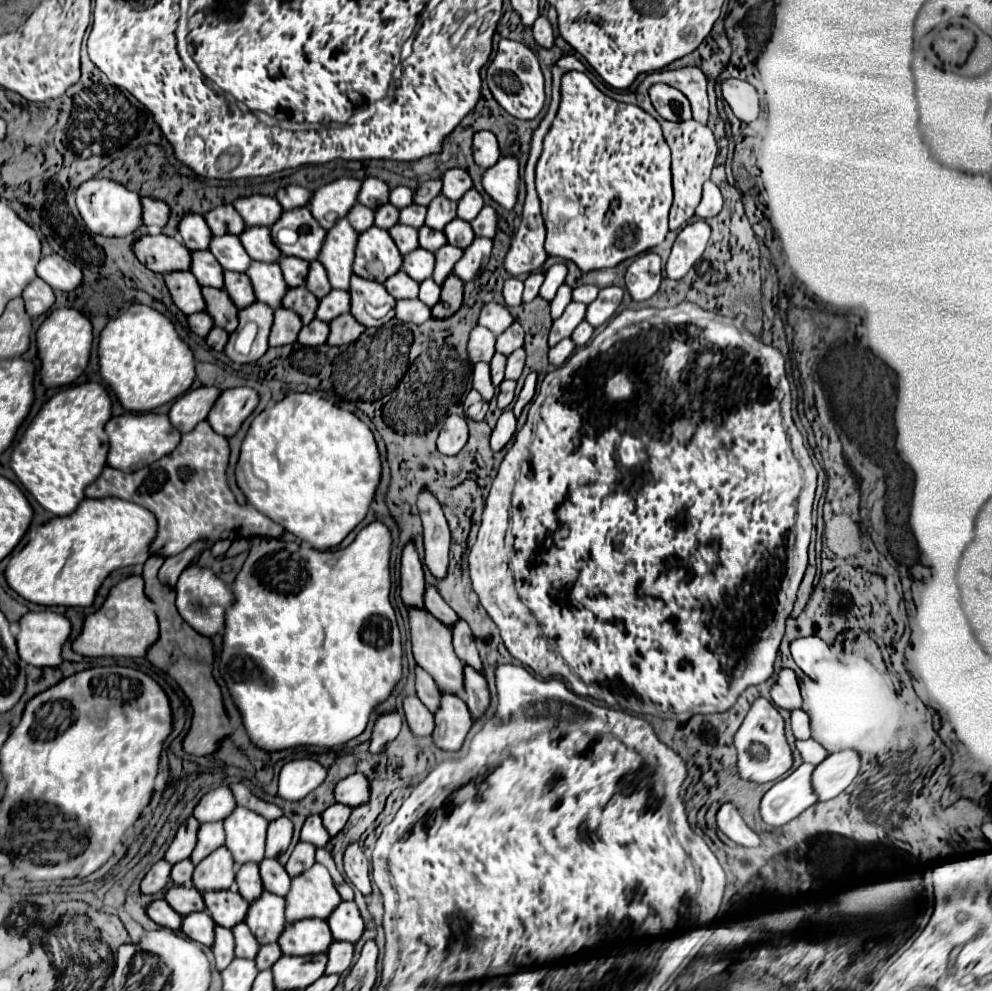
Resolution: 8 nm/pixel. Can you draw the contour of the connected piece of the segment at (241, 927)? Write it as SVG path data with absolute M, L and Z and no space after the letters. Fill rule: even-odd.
M242 921L242 923L234 925L232 933L234 933L234 939L236 939L236 949L234 949L236 957L254 959L254 957L256 957L256 953L258 953L258 949L260 949L260 945L258 945L256 937L250 933L248 925Z

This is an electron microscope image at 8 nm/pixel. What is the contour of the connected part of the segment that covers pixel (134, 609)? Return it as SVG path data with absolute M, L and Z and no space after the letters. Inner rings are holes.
M132 575L116 583L102 607L84 617L82 633L72 641L72 651L84 657L142 657L158 639L158 621L150 601L144 597L144 579Z

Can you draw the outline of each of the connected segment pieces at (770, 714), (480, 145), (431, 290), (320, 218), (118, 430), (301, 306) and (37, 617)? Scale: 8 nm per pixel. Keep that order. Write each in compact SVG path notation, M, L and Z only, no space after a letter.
M758 697L744 723L734 735L734 745L738 751L738 773L744 781L754 783L768 783L782 777L792 767L792 751L784 735L784 719L778 709L764 697Z
M490 131L474 133L474 137L472 137L472 157L474 157L474 163L482 169L488 169L498 161L500 149L498 149L498 141L496 141L494 133L490 133Z
M426 279L420 283L420 293L418 293L418 299L422 303L426 303L428 307L434 307L440 299L440 287L432 281L432 279Z
M340 177L332 183L318 187L310 199L310 213L324 227L330 229L338 219L346 217L350 207L356 203L360 181L352 177Z
M126 413L120 417L110 417L106 423L106 437L108 437L108 465L120 471L136 471L158 457L172 453L180 441L180 433L170 425L166 415L158 413Z
M306 287L286 289L286 295L282 299L282 307L296 311L304 325L308 325L314 319L316 305L318 305L318 299Z
M42 611L42 613L26 613L20 617L18 621L18 635L16 635L16 647L18 647L18 655L24 663L30 663L34 667L56 667L60 665L60 647L66 641L66 637L70 635L70 623L66 617L58 615L58 613L50 613L50 611Z

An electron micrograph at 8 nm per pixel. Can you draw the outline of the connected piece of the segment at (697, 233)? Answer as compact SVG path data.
M702 219L692 225L686 225L678 233L678 237L672 245L672 253L668 257L668 263L666 263L668 279L678 281L692 269L692 265L702 257L708 237L710 237L710 227Z

